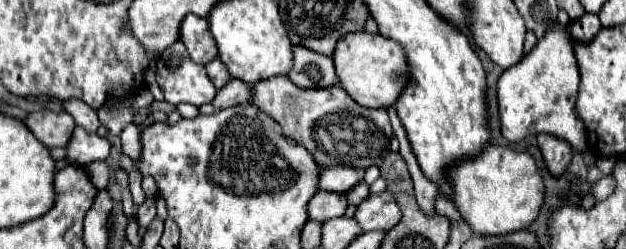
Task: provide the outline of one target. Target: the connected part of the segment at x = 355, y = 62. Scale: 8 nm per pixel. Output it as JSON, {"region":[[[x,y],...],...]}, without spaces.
{"region":[[[357,32],[343,40],[339,40],[335,48],[335,70],[339,76],[339,82],[349,92],[349,96],[367,106],[367,108],[389,108],[397,102],[397,98],[403,92],[403,86],[409,84],[409,66],[403,48],[381,34],[369,34],[369,32]]]}

